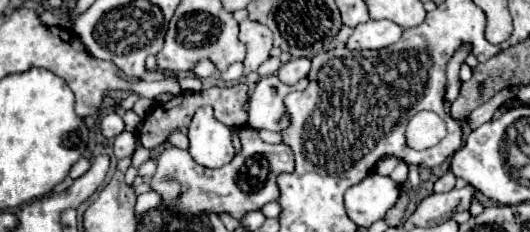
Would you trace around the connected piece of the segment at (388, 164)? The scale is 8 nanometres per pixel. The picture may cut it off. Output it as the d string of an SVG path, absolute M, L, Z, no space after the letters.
M386 156L386 158L382 158L382 160L378 160L376 162L376 172L378 174L382 174L382 176L390 176L390 172L396 168L396 164L400 162L400 158L398 156Z

